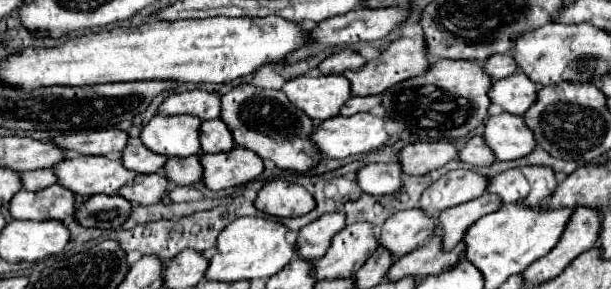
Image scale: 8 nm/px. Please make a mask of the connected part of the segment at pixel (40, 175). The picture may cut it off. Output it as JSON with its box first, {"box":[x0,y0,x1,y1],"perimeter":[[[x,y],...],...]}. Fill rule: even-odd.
{"box":[22,169,58,191],"perimeter":[[[50,169],[24,171],[22,181],[24,181],[24,189],[28,189],[28,191],[40,191],[40,189],[46,189],[46,187],[58,183],[54,171],[50,171]]]}

